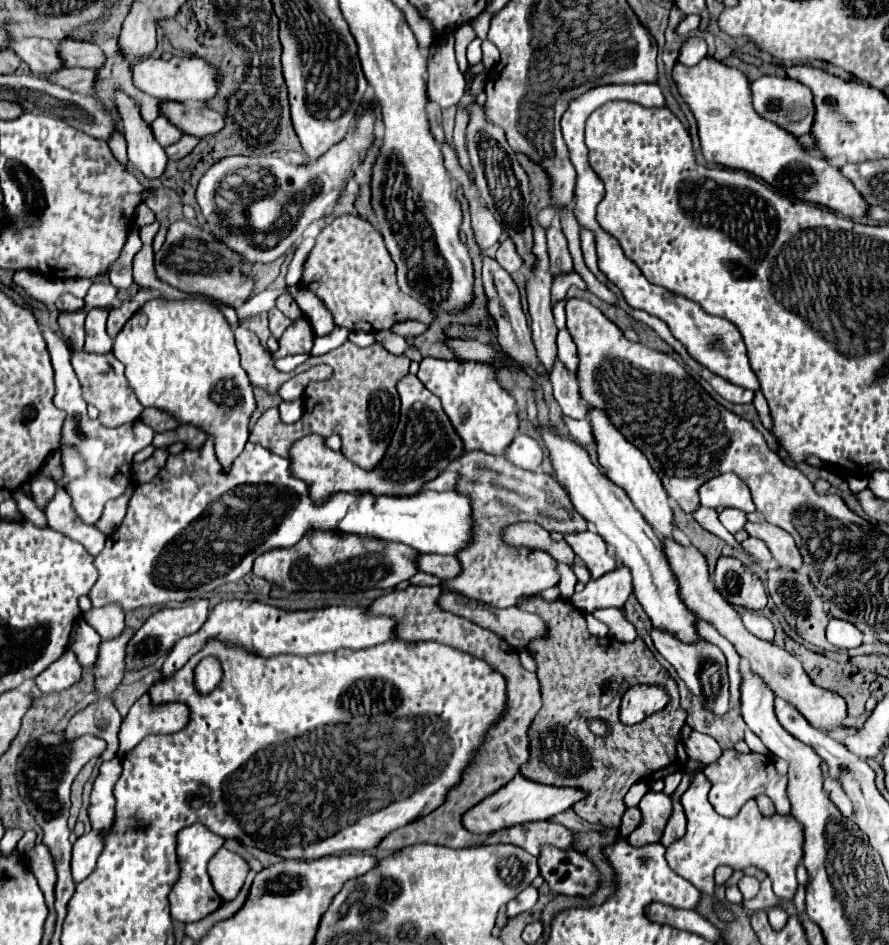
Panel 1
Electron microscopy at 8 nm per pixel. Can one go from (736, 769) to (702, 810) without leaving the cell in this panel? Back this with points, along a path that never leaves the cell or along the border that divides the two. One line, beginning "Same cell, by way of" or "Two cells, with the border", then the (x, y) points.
Two cells, with the border (703, 771), (708, 781), (712, 784), (709, 792), (710, 803), (720, 815), (727, 818), (735, 817), (750, 799), (755, 798)

